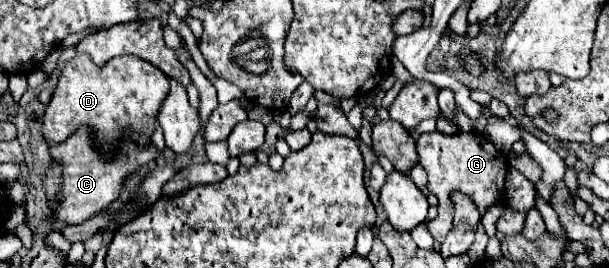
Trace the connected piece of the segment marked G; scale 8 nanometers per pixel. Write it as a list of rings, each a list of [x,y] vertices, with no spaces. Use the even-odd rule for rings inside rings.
[[[426,132],[416,140],[416,156],[420,166],[428,172],[428,192],[438,198],[438,216],[428,222],[428,230],[436,242],[444,242],[446,234],[452,230],[452,190],[462,190],[464,194],[468,194],[476,202],[480,212],[486,212],[492,204],[500,204],[504,200],[508,160],[504,152],[500,152],[486,136],[478,132]]]

